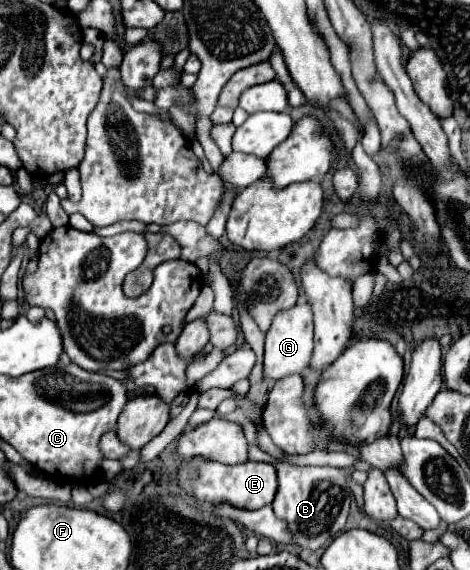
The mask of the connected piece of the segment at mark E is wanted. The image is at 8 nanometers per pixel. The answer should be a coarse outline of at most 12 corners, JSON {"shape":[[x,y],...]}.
{"shape":[[195,459],[179,485],[203,503],[261,509],[275,499],[271,463]]}

